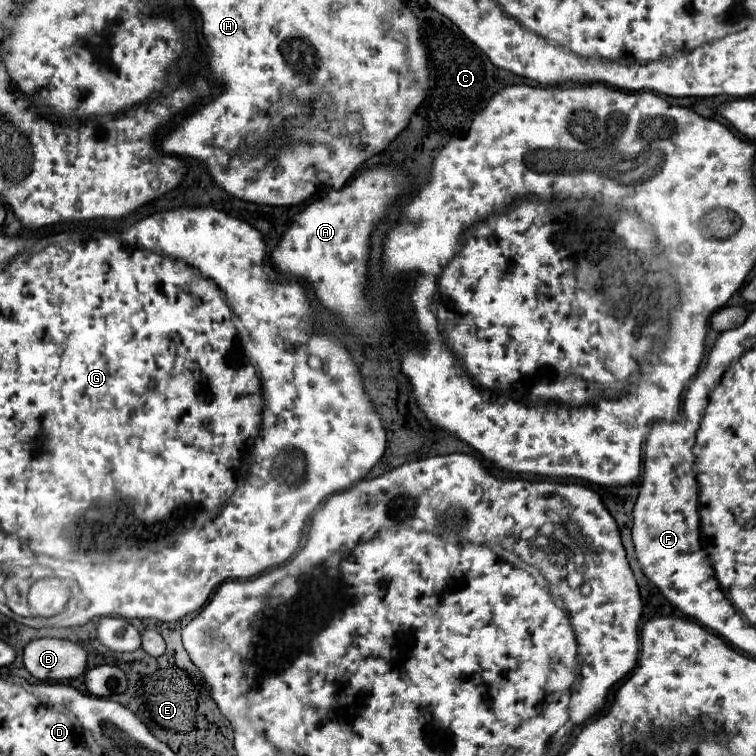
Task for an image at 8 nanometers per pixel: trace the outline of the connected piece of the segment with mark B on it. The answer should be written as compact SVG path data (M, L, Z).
M36 639L24 649L24 667L38 681L76 679L86 671L86 651L64 639Z

